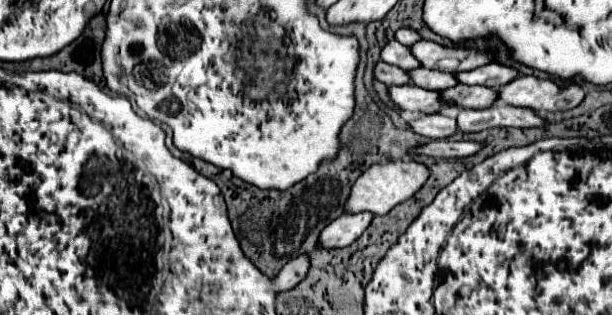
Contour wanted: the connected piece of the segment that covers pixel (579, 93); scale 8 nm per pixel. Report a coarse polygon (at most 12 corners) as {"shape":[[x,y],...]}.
{"shape":[[519,76],[499,102],[535,112],[571,110],[585,98],[577,82]]}

